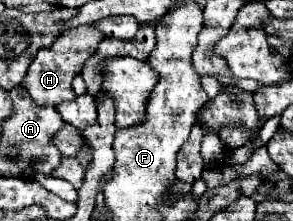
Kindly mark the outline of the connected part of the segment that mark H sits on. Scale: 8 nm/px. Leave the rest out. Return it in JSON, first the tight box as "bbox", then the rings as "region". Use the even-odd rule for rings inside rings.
{"bbox":[21,27,107,105],"region":[[[75,27],[69,29],[67,35],[61,35],[59,39],[55,39],[55,43],[51,45],[51,49],[47,51],[39,51],[39,55],[35,55],[29,73],[25,75],[21,87],[25,87],[29,91],[29,95],[33,97],[33,101],[37,105],[59,105],[63,101],[71,101],[75,99],[71,81],[81,73],[85,61],[97,51],[97,45],[105,39],[107,35],[103,35],[97,27]]]}

